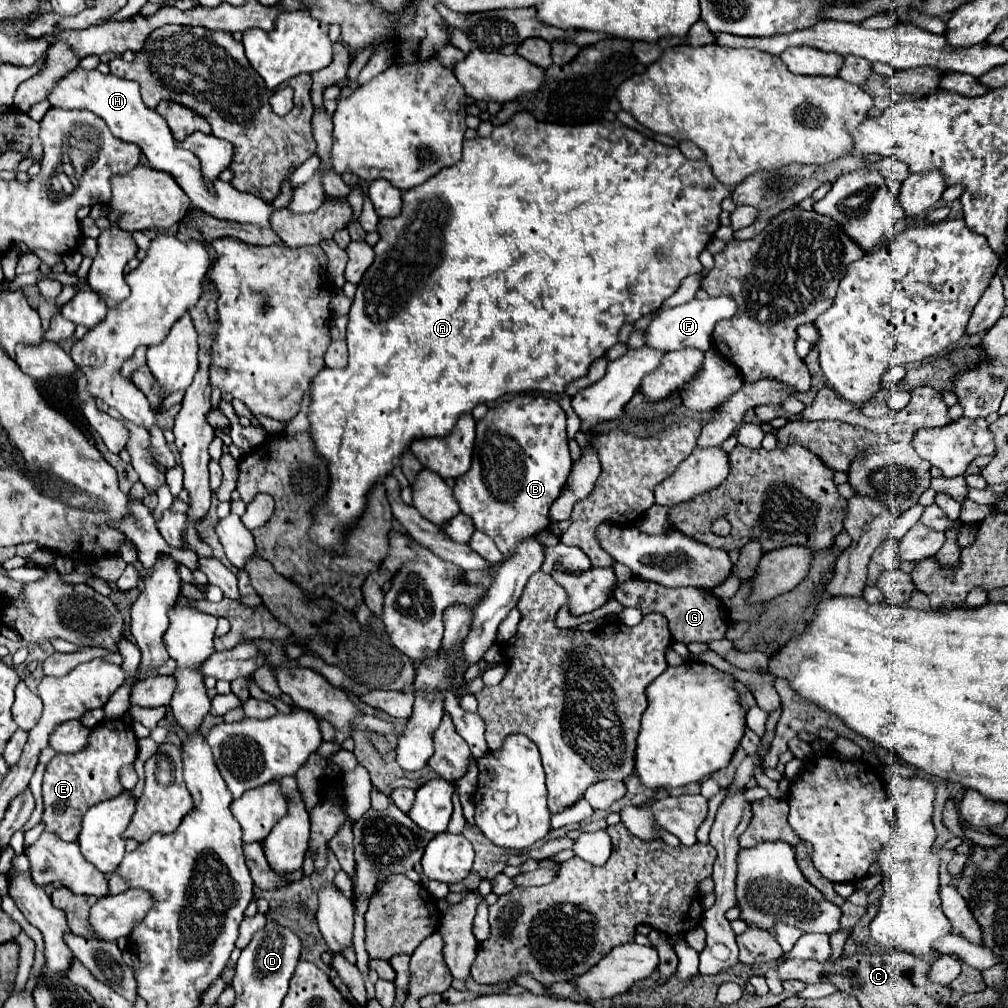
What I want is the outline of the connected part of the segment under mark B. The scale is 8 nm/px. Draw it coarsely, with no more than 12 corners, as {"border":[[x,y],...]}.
{"border":[[524,394],[477,424],[453,494],[503,560],[549,526],[571,458],[557,400]]}

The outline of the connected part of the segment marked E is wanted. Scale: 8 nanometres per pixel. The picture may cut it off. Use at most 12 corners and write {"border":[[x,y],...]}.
{"border":[[123,718],[87,746],[55,754],[43,778],[43,822],[77,840],[83,812],[123,792],[137,738]]}

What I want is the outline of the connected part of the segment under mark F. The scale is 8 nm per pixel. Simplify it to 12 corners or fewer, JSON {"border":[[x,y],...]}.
{"border":[[733,296],[693,298],[647,328],[651,348],[711,348],[719,320],[737,314]]}

